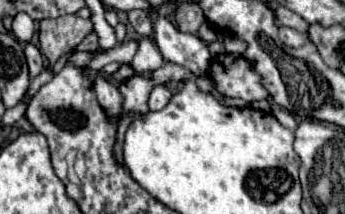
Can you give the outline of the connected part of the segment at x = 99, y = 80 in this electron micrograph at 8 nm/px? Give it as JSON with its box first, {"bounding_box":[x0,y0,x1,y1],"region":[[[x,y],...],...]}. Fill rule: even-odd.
{"bounding_box":[94,73,122,117],"region":[[[96,73],[94,91],[98,95],[100,105],[110,113],[110,117],[118,117],[122,109],[122,95],[118,91],[118,85],[112,85],[108,79],[104,79],[102,73]]]}

